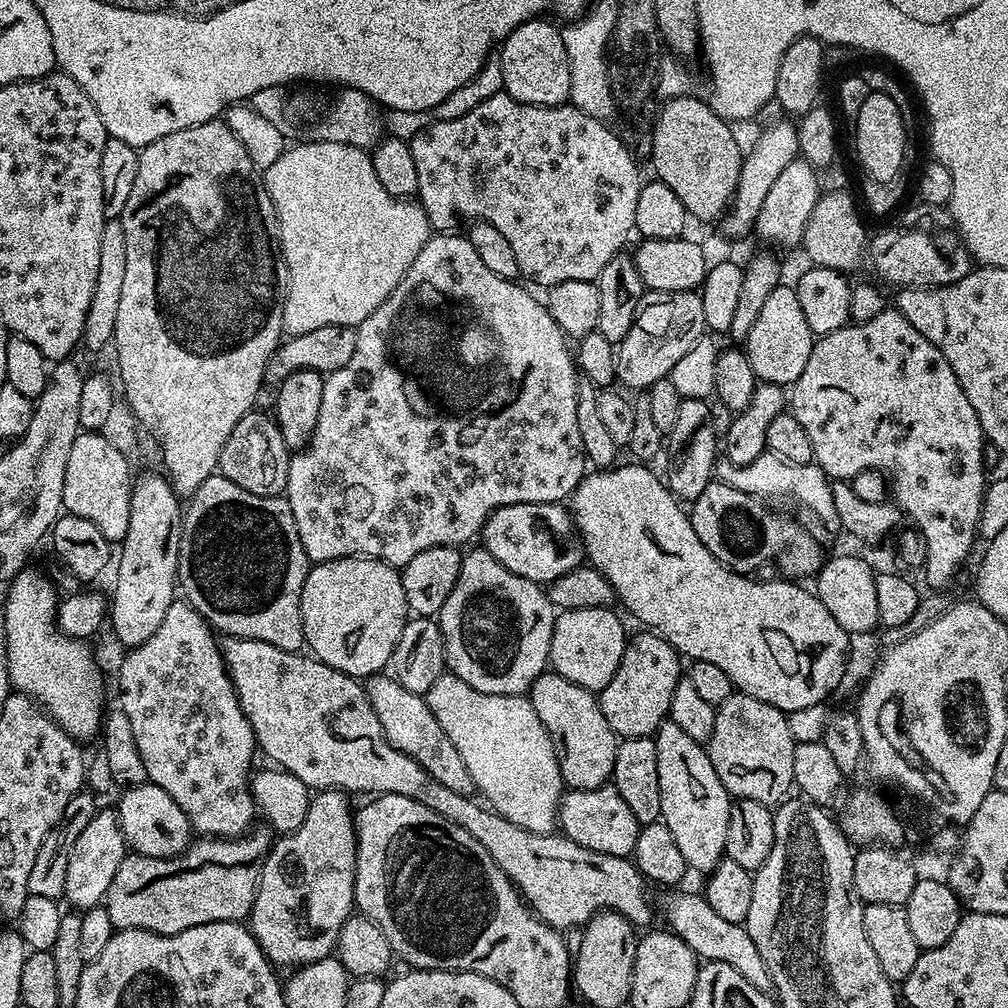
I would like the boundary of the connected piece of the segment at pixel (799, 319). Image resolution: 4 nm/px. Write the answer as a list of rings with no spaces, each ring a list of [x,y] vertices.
[[[781,286],[773,290],[762,305],[762,310],[758,310],[758,318],[754,326],[750,326],[746,341],[748,361],[757,381],[781,386],[795,384],[802,370],[806,370],[806,358],[810,358],[813,343],[814,337],[810,326],[806,326],[795,287]]]

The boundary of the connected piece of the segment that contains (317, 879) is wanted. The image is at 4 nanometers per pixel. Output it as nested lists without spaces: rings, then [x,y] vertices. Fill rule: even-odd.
[[[320,790],[309,799],[306,818],[302,818],[302,826],[293,832],[285,832],[279,837],[280,840],[271,845],[268,849],[268,855],[264,857],[258,868],[256,877],[256,897],[252,903],[250,913],[250,927],[252,937],[260,944],[260,948],[266,954],[266,958],[277,969],[288,968],[295,970],[306,964],[313,964],[319,960],[329,959],[336,951],[336,939],[340,933],[340,928],[348,917],[353,915],[356,895],[354,894],[354,878],[356,877],[356,821],[354,819],[354,808],[348,805],[349,797],[339,790]]]

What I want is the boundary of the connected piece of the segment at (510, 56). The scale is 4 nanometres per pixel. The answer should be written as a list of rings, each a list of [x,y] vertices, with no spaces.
[[[548,18],[528,20],[518,26],[499,45],[503,91],[523,104],[558,106],[569,103],[570,62],[562,34]]]

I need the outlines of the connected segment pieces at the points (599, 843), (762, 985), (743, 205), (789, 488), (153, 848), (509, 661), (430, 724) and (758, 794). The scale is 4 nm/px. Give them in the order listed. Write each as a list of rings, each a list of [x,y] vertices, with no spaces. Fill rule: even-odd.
[[[611,782],[601,788],[573,788],[565,791],[560,798],[559,831],[578,842],[578,846],[586,846],[586,850],[631,857],[641,827],[638,818],[634,818],[630,806],[626,806],[622,794],[618,794],[615,784]]]
[[[668,890],[661,902],[660,908],[664,911],[664,920],[669,929],[676,933],[690,950],[701,961],[717,960],[726,962],[726,966],[734,966],[738,974],[742,974],[748,982],[758,990],[766,993],[773,991],[772,979],[766,970],[766,962],[762,962],[762,954],[758,954],[758,946],[750,938],[747,927],[744,924],[726,922],[726,918],[720,917],[710,906],[710,902],[703,895],[692,892],[676,892],[680,890]]]
[[[787,119],[784,120],[770,125],[757,138],[752,153],[749,151],[743,157],[736,192],[732,196],[730,214],[725,215],[722,220],[724,232],[728,236],[744,236],[747,232],[751,233],[755,229],[758,210],[762,210],[762,202],[766,202],[766,194],[769,192],[770,186],[777,180],[778,174],[782,174],[782,170],[786,170],[786,166],[790,166],[790,162],[797,159],[800,143],[796,133],[796,124]]]
[[[765,450],[749,465],[735,465],[734,462],[721,459],[716,465],[715,475],[719,483],[734,486],[734,490],[742,490],[746,494],[772,500],[797,500],[808,512],[813,512],[824,524],[837,523],[834,495],[831,494],[830,477],[815,462],[811,464],[795,464],[778,458],[778,454]]]
[[[145,782],[125,787],[121,792],[124,793],[120,796],[120,805],[115,805],[114,811],[120,821],[124,843],[135,855],[168,860],[186,851],[194,836],[192,823],[182,814],[182,806],[178,806],[162,786]]]
[[[477,546],[473,552],[465,551],[460,561],[458,582],[454,582],[454,590],[450,590],[450,598],[446,598],[438,617],[442,638],[444,639],[444,663],[447,671],[453,676],[462,678],[462,682],[466,682],[466,686],[470,686],[482,694],[498,694],[499,696],[525,695],[537,678],[549,667],[550,638],[554,638],[554,622],[557,615],[558,609],[552,605],[547,591],[539,583],[528,581],[524,577],[519,577],[518,574],[511,573],[510,570],[498,562],[497,558],[492,557],[483,546]]]
[[[388,674],[369,676],[363,685],[370,706],[374,706],[374,714],[378,714],[378,722],[382,722],[382,730],[394,750],[400,750],[402,754],[414,758],[414,762],[418,762],[418,766],[422,766],[422,770],[426,770],[434,782],[442,782],[446,790],[454,790],[454,794],[463,796],[472,796],[476,792],[476,784],[470,778],[466,764],[462,762],[462,754],[458,754],[446,730],[442,730],[438,718],[434,718],[424,696],[406,690],[406,686]]]
[[[734,694],[725,704],[716,709],[714,734],[707,742],[708,757],[726,790],[733,797],[742,800],[762,802],[776,806],[785,799],[788,791],[793,791],[794,785],[794,750],[797,742],[790,734],[788,717],[766,702],[758,702],[758,698],[750,698],[743,694]]]

